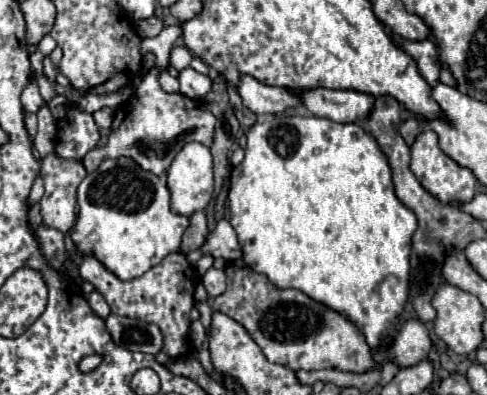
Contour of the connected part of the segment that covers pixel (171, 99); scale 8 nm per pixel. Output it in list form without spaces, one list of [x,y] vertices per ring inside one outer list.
[[[173,25],[173,27],[165,27],[157,37],[151,37],[147,41],[143,39],[141,51],[155,53],[157,63],[147,73],[143,83],[139,85],[139,89],[135,91],[135,97],[127,99],[121,107],[115,109],[111,135],[109,135],[107,143],[97,145],[95,149],[89,151],[89,155],[83,157],[83,165],[85,165],[87,173],[95,171],[105,159],[129,157],[141,169],[151,171],[155,175],[163,175],[183,145],[197,141],[197,143],[211,147],[213,137],[215,137],[215,121],[217,121],[215,115],[199,99],[189,99],[181,93],[165,93],[157,81],[159,69],[169,65],[169,51],[179,35],[181,35],[179,25]]]

